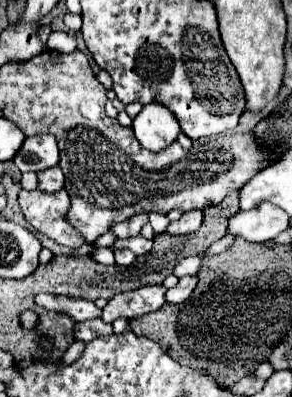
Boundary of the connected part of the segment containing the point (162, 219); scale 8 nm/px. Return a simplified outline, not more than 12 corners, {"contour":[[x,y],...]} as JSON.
{"contour":[[156,212],[148,216],[155,234],[164,233],[170,223],[168,217]]}

